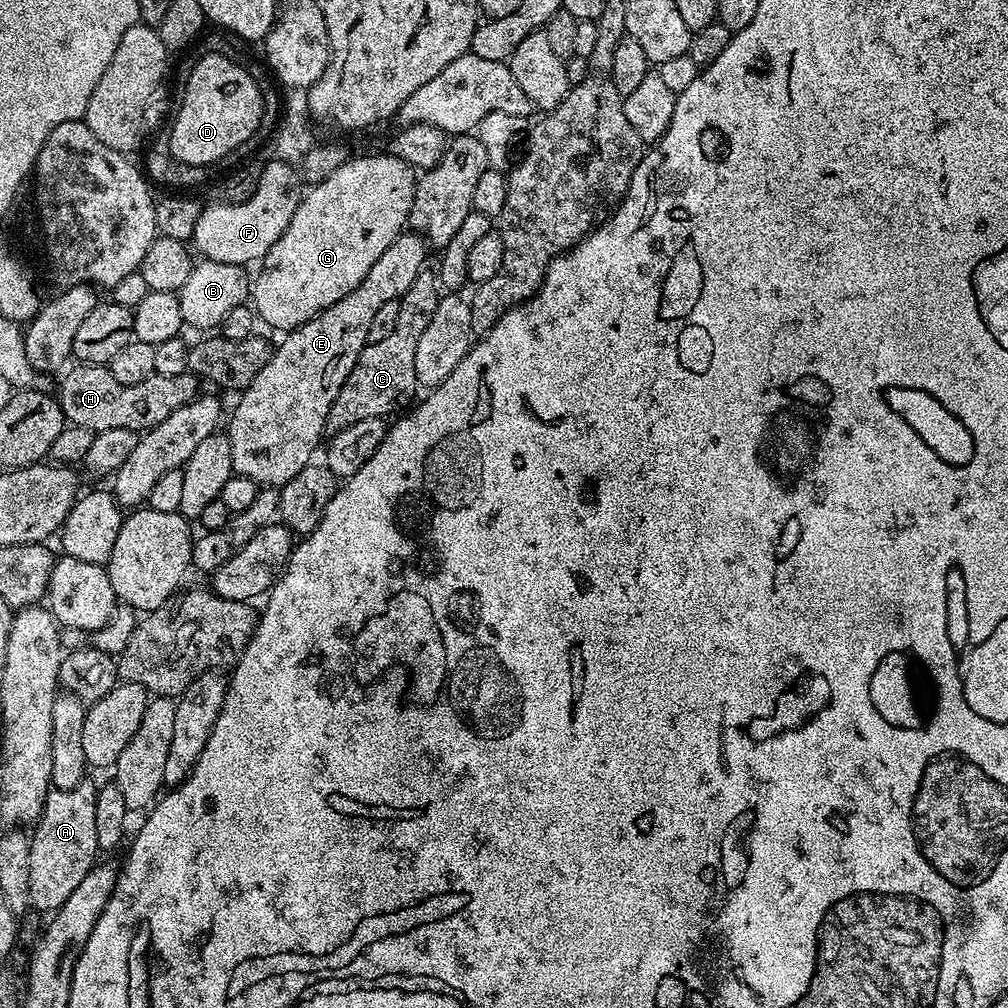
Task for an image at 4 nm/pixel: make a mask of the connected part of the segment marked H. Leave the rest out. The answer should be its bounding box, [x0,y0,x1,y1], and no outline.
[60,363,198,434]

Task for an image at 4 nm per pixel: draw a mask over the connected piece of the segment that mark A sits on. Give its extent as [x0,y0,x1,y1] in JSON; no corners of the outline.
[30,778,98,914]

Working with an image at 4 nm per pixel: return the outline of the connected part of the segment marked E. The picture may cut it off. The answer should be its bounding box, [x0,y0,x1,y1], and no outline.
[226,230,430,486]

